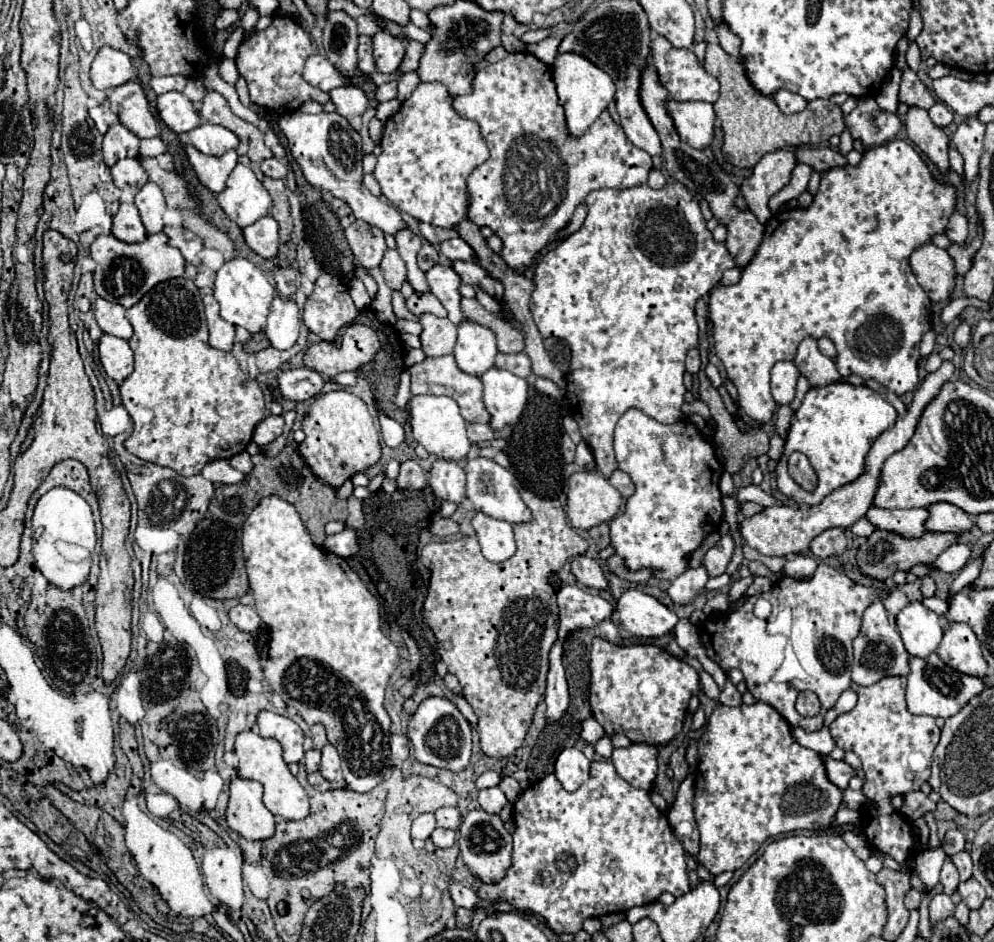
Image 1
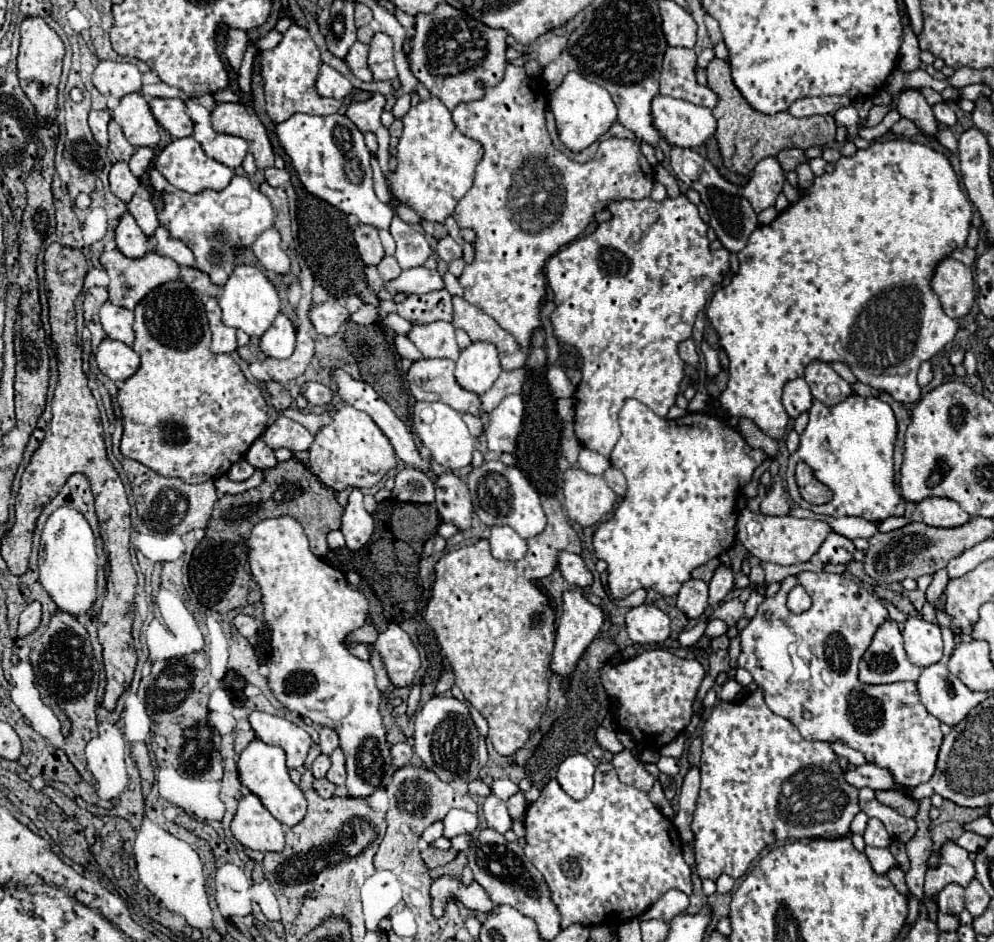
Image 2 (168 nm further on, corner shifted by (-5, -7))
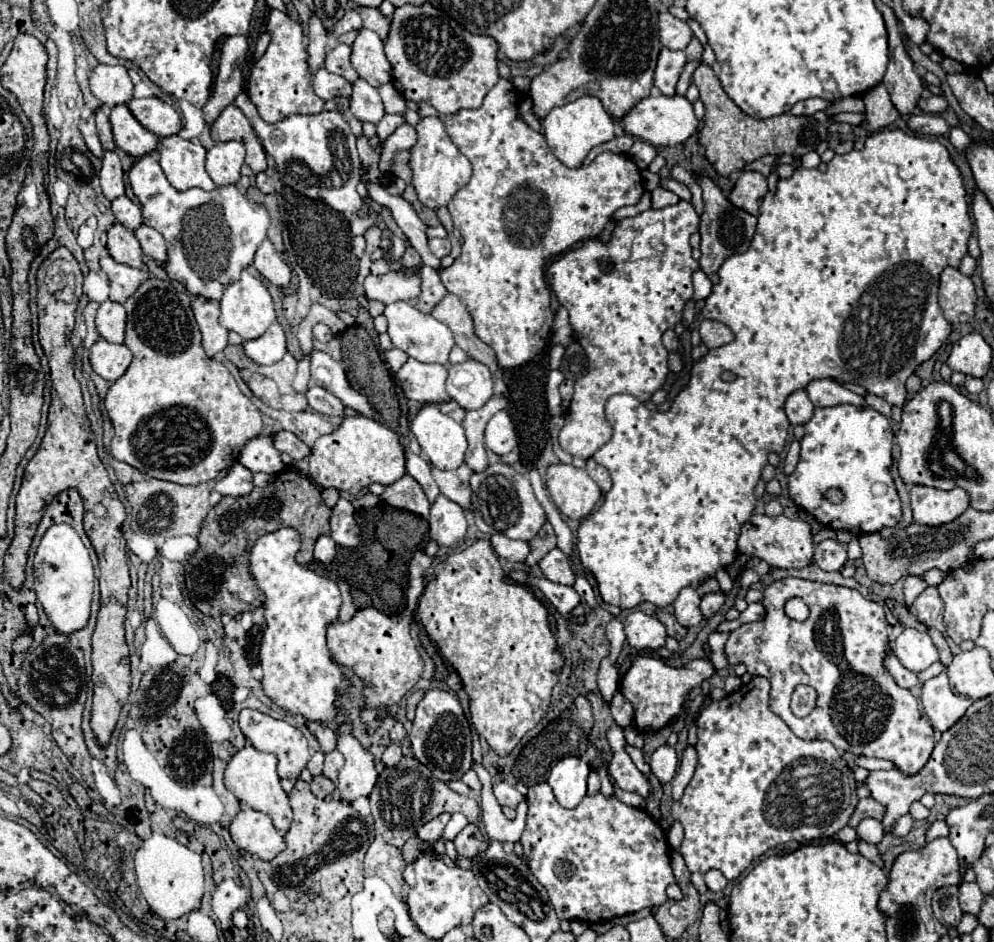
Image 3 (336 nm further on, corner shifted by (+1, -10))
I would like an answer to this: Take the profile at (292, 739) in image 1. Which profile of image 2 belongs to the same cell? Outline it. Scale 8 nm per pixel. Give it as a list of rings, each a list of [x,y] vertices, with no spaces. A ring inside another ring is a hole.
[[[252,712],[250,724],[258,736],[258,740],[280,746],[286,752],[286,766],[288,768],[302,768],[306,754],[312,746],[312,738],[306,730],[292,724],[286,718],[264,714],[264,712]]]

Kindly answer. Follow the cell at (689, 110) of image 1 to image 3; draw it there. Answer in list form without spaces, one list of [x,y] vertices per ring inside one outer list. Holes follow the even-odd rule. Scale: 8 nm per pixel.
[[[650,95],[636,103],[628,113],[624,113],[620,119],[616,119],[628,135],[634,135],[638,139],[644,139],[652,145],[680,145],[698,129],[698,119],[692,111],[692,105],[686,97],[664,97],[664,95]]]

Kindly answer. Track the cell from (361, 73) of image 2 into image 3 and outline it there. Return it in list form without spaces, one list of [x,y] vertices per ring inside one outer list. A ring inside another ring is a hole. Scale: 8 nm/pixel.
[[[338,43],[328,55],[326,55],[326,63],[324,69],[336,75],[342,75],[346,81],[354,83],[358,79],[358,73],[354,71],[354,67],[350,65],[350,47],[344,43]]]

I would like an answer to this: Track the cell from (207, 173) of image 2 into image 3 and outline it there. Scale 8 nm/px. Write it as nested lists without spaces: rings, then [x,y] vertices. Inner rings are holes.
[[[180,135],[164,137],[160,143],[160,165],[172,187],[186,191],[200,187],[212,191],[216,185],[204,169],[206,149],[200,143],[182,139]]]

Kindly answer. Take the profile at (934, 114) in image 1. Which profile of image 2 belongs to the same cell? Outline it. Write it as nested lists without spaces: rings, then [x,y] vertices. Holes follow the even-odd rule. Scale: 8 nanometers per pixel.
[[[948,102],[936,104],[936,106],[932,106],[932,110],[934,110],[936,120],[938,120],[942,126],[950,128],[950,126],[954,126],[954,124],[956,124],[956,114],[954,114],[954,110],[952,110],[952,106],[950,106]]]

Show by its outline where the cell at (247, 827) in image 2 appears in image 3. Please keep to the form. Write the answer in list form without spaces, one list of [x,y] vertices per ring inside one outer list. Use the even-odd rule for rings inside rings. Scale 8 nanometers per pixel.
[[[242,807],[230,825],[230,835],[234,843],[252,853],[252,857],[270,861],[280,851],[284,851],[284,837],[274,829],[272,819],[250,807]]]

